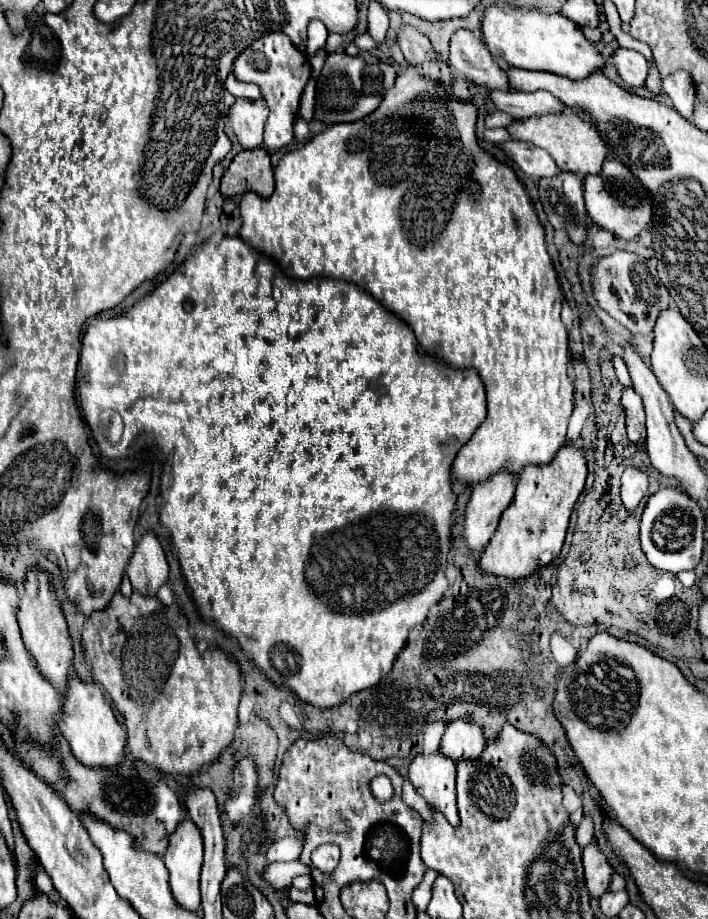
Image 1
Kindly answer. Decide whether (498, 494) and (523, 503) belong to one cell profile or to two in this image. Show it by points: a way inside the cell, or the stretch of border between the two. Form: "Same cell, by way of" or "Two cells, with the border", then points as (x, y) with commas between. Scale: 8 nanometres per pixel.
Two cells, with the border (494, 535), (499, 525), (499, 518), (502, 518), (504, 511), (510, 506), (511, 500), (514, 500), (517, 474)

